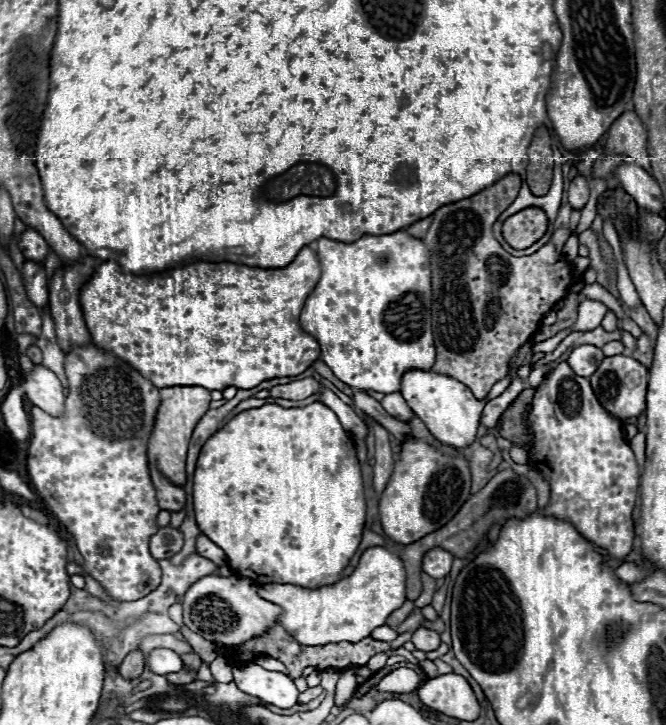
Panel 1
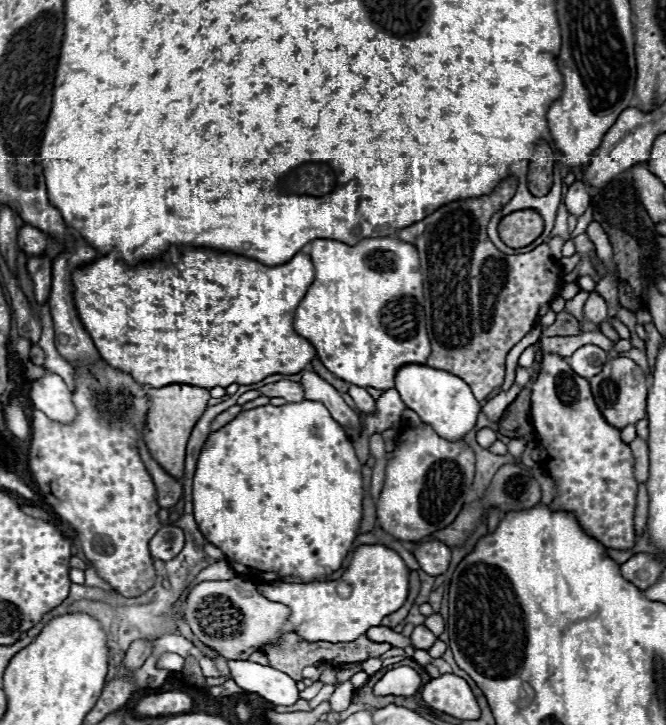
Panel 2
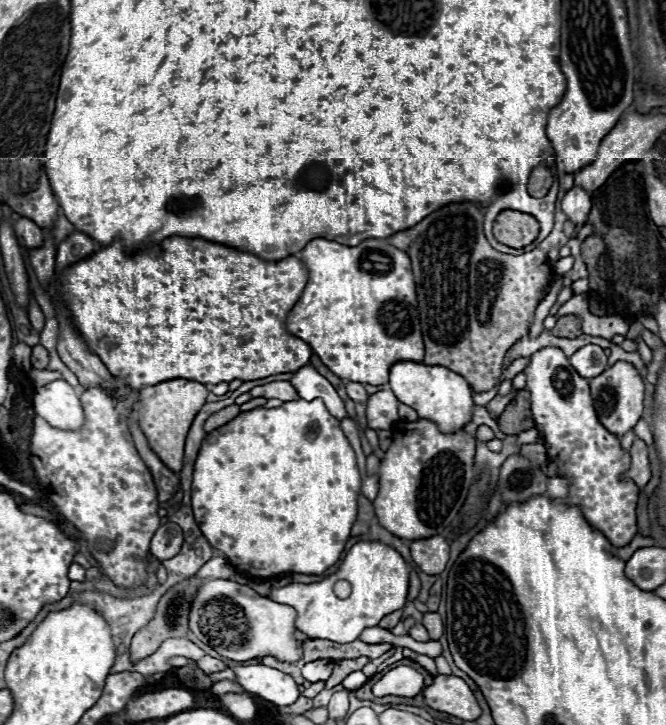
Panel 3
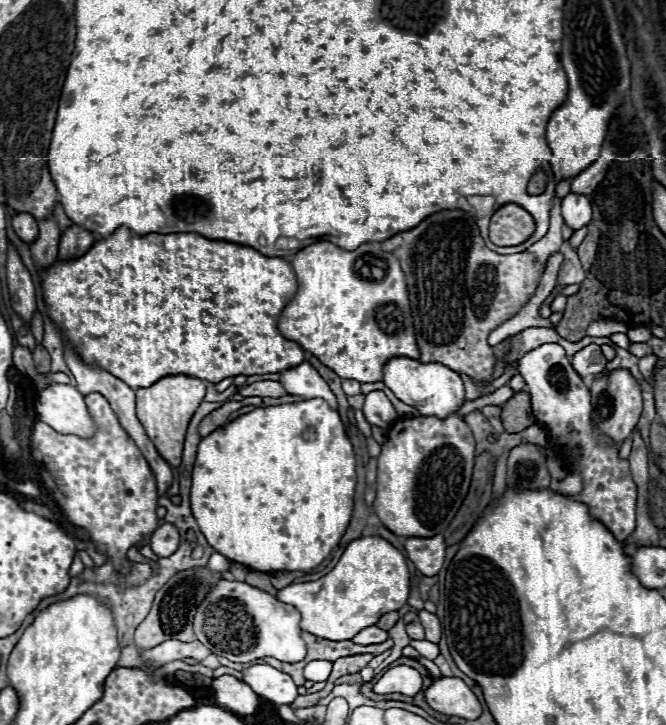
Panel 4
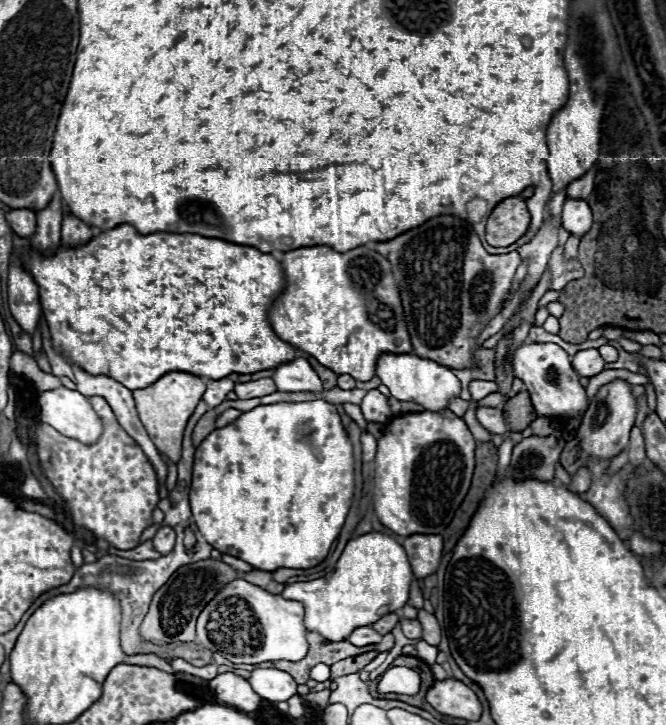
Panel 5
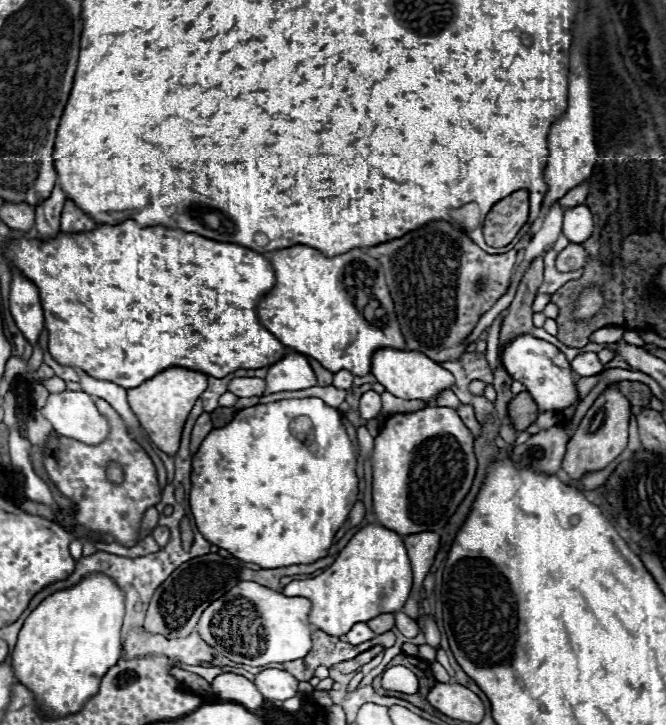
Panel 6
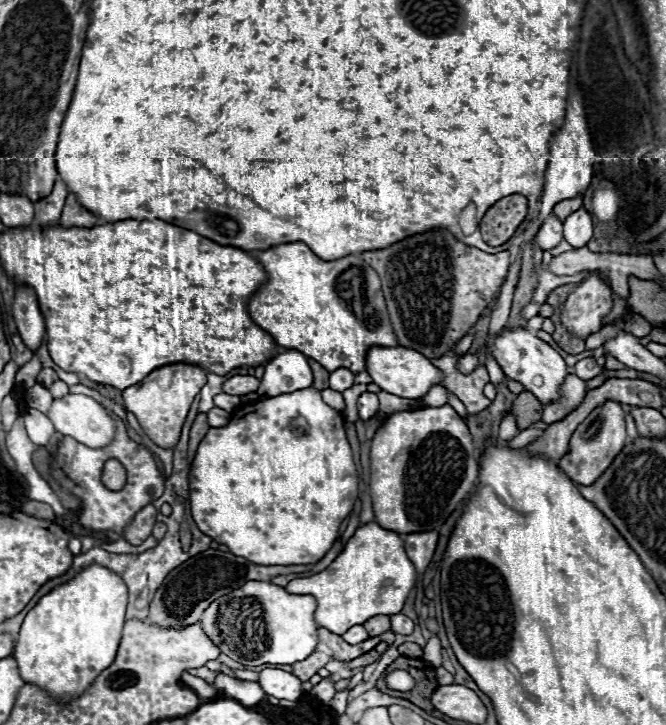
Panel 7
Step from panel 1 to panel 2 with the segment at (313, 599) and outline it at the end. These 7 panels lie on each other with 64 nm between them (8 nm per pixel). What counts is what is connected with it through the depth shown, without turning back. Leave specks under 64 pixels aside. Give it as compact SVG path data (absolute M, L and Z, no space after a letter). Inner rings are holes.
M362 544L352 552L346 572L338 580L312 584L270 582L260 592L274 602L286 604L292 614L288 624L306 642L352 642L368 628L380 626L382 618L396 612L408 596L408 568L404 560L382 544Z

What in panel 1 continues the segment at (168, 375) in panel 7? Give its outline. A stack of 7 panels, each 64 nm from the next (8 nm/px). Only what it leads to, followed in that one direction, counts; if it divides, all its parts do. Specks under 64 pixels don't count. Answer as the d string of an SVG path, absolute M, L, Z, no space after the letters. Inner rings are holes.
M170 386L160 388L160 406L148 442L148 460L176 486L186 482L186 450L196 422L206 414L210 404L210 390L198 386Z

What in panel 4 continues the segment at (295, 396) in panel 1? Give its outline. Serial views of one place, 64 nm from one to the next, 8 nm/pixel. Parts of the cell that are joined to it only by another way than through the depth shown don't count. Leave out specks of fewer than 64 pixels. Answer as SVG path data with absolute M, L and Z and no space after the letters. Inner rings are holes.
M262 380L262 382L254 382L254 384L248 384L244 388L240 388L240 394L244 398L248 396L260 396L260 398L280 398L286 394L286 390L280 386L280 382L274 382L274 380Z

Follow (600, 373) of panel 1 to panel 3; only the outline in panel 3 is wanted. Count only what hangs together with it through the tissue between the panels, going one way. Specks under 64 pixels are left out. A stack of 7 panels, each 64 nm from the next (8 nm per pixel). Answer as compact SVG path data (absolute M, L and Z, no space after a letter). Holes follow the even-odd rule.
M616 362L612 368L606 368L600 376L590 380L590 390L592 390L592 400L594 400L594 408L596 408L600 424L608 432L616 434L618 438L624 436L628 430L632 430L636 422L642 418L644 384L632 364Z

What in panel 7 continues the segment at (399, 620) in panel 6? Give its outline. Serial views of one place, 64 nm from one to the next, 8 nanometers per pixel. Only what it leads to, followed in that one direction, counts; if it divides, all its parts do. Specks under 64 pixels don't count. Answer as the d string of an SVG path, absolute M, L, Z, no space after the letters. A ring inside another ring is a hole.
M394 614L392 618L390 618L390 630L392 632L396 632L396 634L412 634L412 630L414 630L414 624L412 624L412 620L408 618L408 616L404 616L404 614Z

